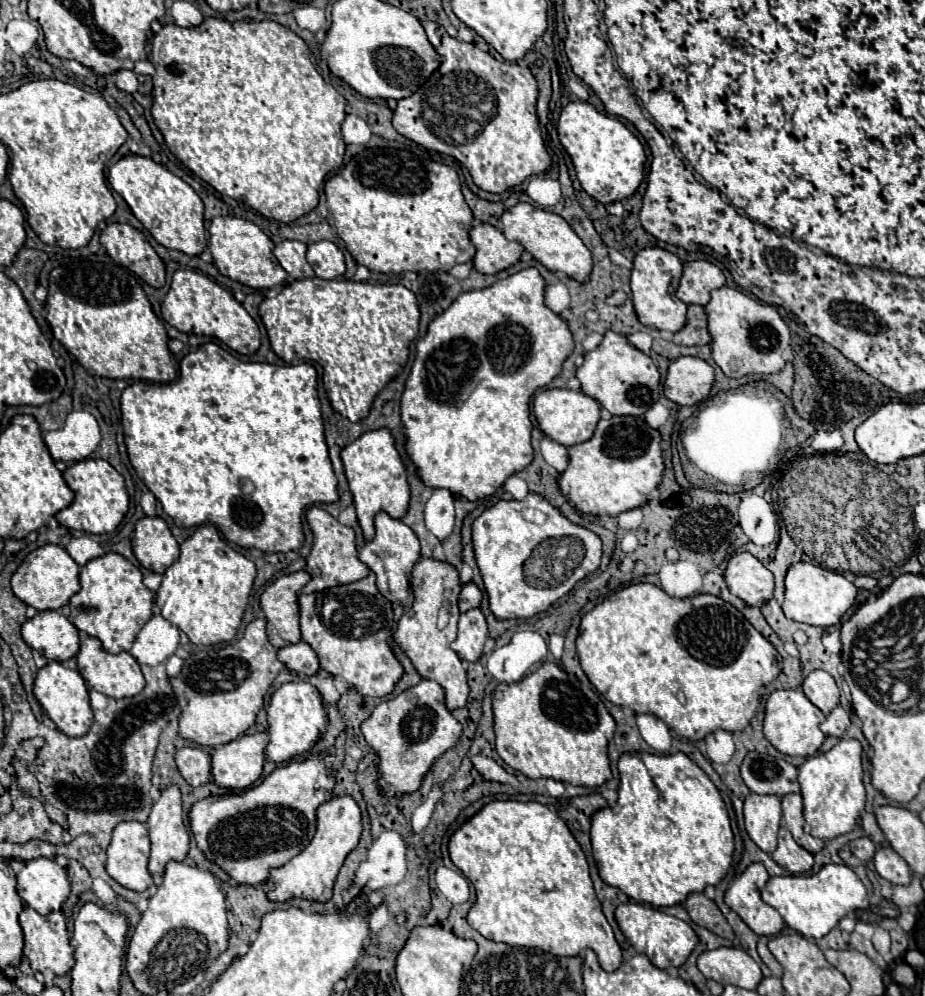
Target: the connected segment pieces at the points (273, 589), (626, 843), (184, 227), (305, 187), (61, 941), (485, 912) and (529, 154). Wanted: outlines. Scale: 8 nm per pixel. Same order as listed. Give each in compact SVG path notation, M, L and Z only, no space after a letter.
M306 571L282 575L260 595L260 607L268 621L266 633L276 649L300 641L296 597L308 581L310 577Z
M624 753L618 761L618 771L620 771L620 785L618 785L618 799L612 807L602 807L598 809L590 823L590 839L592 839L592 855L594 861L598 865L600 877L602 881L606 881L608 885L624 891L628 897L632 897L638 903L648 903L652 907L668 907L668 905L676 905L682 903L690 893L700 893L704 891L706 885L716 885L728 871L732 864L732 853L734 853L734 837L732 837L732 829L728 813L726 813L726 805L720 797L720 791L716 789L716 785L708 779L708 775L692 761L688 759L688 755L684 753L668 753L668 755L658 755L658 753Z
M128 155L114 163L108 171L110 187L124 197L136 219L150 231L150 235L166 249L176 249L186 255L200 255L208 245L204 227L204 205L196 191L180 177L172 175L150 157Z
M206 19L202 25L192 29L182 29L178 25L164 25L160 33L152 37L152 53L150 61L156 67L154 75L154 105L152 105L152 117L160 133L164 135L164 141L168 149L174 153L178 161L182 161L190 171L194 171L200 179L210 183L218 193L228 195L236 201L242 201L262 213L268 219L276 219L282 223L296 221L298 217L310 213L318 205L318 191L324 185L326 177L336 171L342 165L346 143L342 139L342 121L346 117L346 99L328 85L322 75L314 69L314 65L308 59L308 45L304 39L300 39L294 31L288 27L276 23L276 21L234 21L228 23L225 19Z
M24 907L24 911L20 913L20 927L24 931L24 955L30 959L32 971L40 971L40 973L50 971L60 977L72 969L74 957L72 957L72 947L68 943L68 931L62 913L40 915L34 909Z
M492 801L454 831L448 841L448 853L452 863L476 889L476 903L470 907L466 919L486 939L534 947L560 957L576 957L582 949L592 949L604 971L616 971L620 967L622 949L596 899L586 855L566 823L550 807L536 801Z
M450 35L442 37L442 43L440 47L436 47L436 53L444 57L444 61L424 83L428 85L428 91L418 89L414 95L398 101L392 121L394 129L400 135L412 139L414 143L430 151L452 155L458 163L462 163L470 171L474 183L482 191L504 193L506 189L520 185L526 177L544 173L550 167L550 157L544 149L544 141L538 127L536 117L538 87L530 69L518 63L498 61L490 53L478 49L476 45L462 43Z

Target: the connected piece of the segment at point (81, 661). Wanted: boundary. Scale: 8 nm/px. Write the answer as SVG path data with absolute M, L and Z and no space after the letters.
M84 637L80 643L80 651L76 655L78 659L78 673L84 677L84 681L104 693L106 697L112 699L122 699L122 697L134 697L136 693L140 693L144 689L144 677L140 673L140 665L136 663L136 659L130 653L118 653L118 655L110 655L102 649L100 641L94 637Z

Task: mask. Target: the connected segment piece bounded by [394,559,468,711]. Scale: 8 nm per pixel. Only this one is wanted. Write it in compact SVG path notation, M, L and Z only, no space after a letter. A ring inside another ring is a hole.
M420 559L412 571L414 605L410 607L408 613L404 613L400 617L396 633L394 633L396 645L408 655L408 659L412 661L412 665L420 673L420 677L440 683L440 687L444 689L444 695L446 695L448 711L464 707L466 699L468 699L466 671L464 671L462 661L456 655L456 651L450 649L450 643L456 639L456 623L460 619L460 611L456 605L458 591L460 591L458 571L452 569L452 565L436 561L436 559ZM446 591L448 591L448 597L446 597ZM444 605L448 607L448 625L444 629L438 629L436 621L438 621L440 609Z

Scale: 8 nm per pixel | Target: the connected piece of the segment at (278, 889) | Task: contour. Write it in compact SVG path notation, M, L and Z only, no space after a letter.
M332 797L332 801L326 801L316 811L318 827L314 839L308 843L308 847L292 857L284 867L270 869L270 875L266 883L272 885L268 889L268 899L274 903L284 903L296 897L326 903L332 897L332 885L334 879L344 863L344 857L358 845L362 823L360 823L360 807L352 797Z

